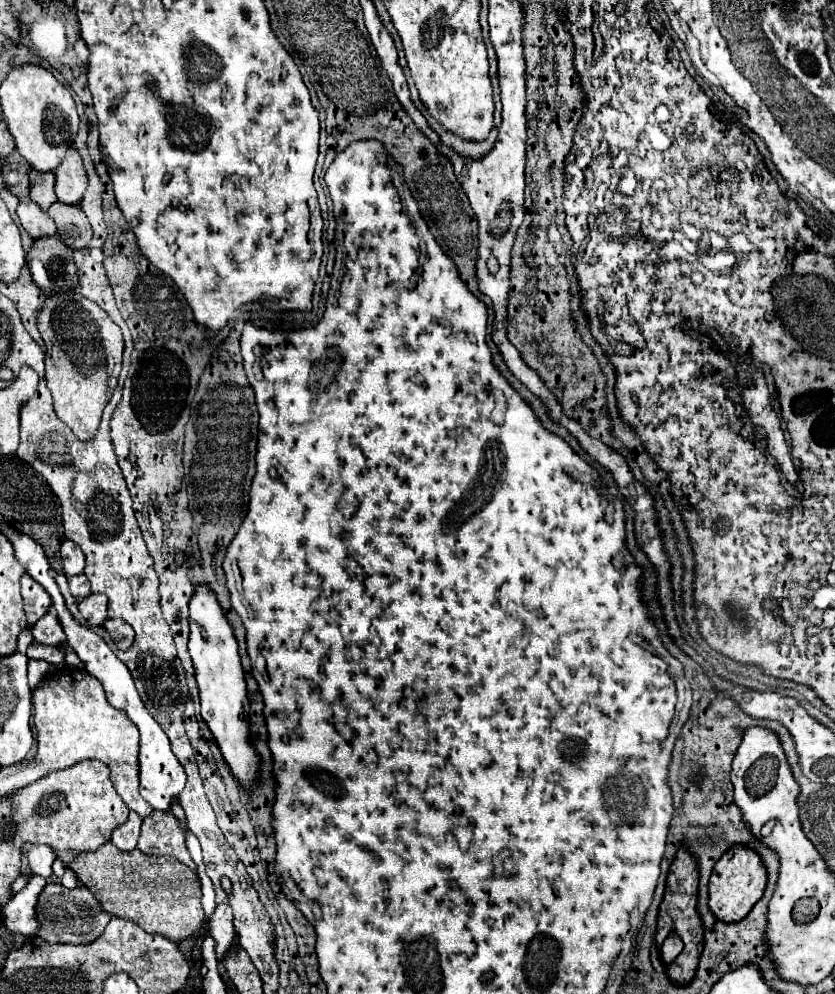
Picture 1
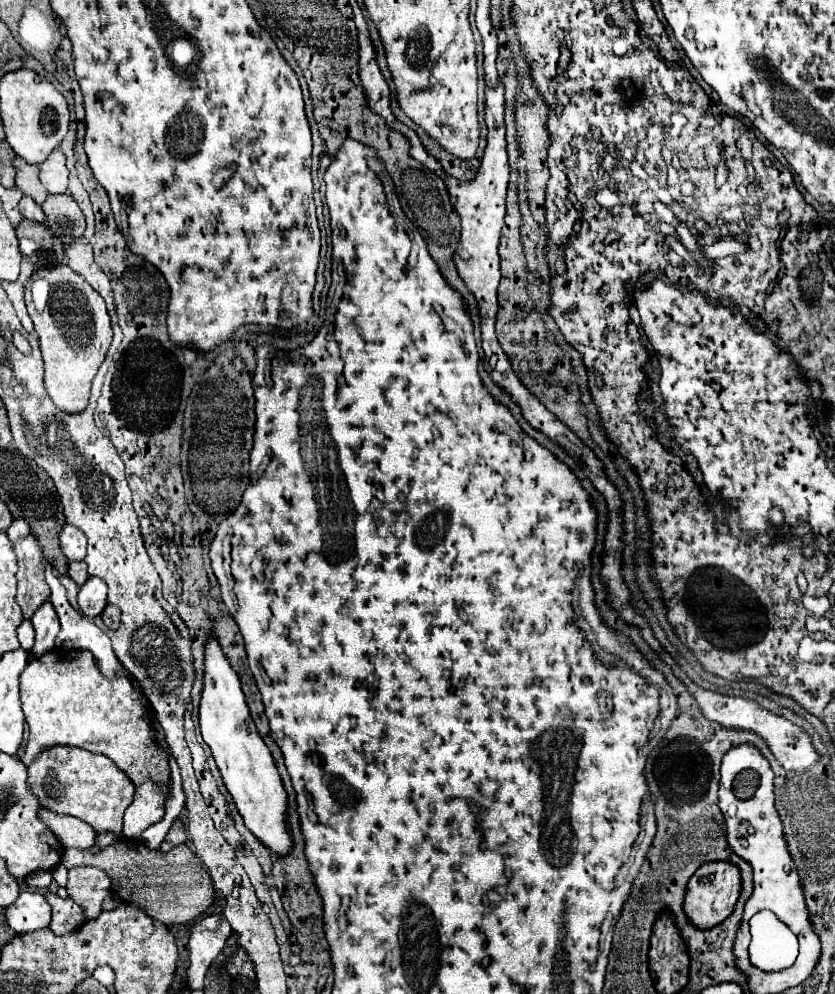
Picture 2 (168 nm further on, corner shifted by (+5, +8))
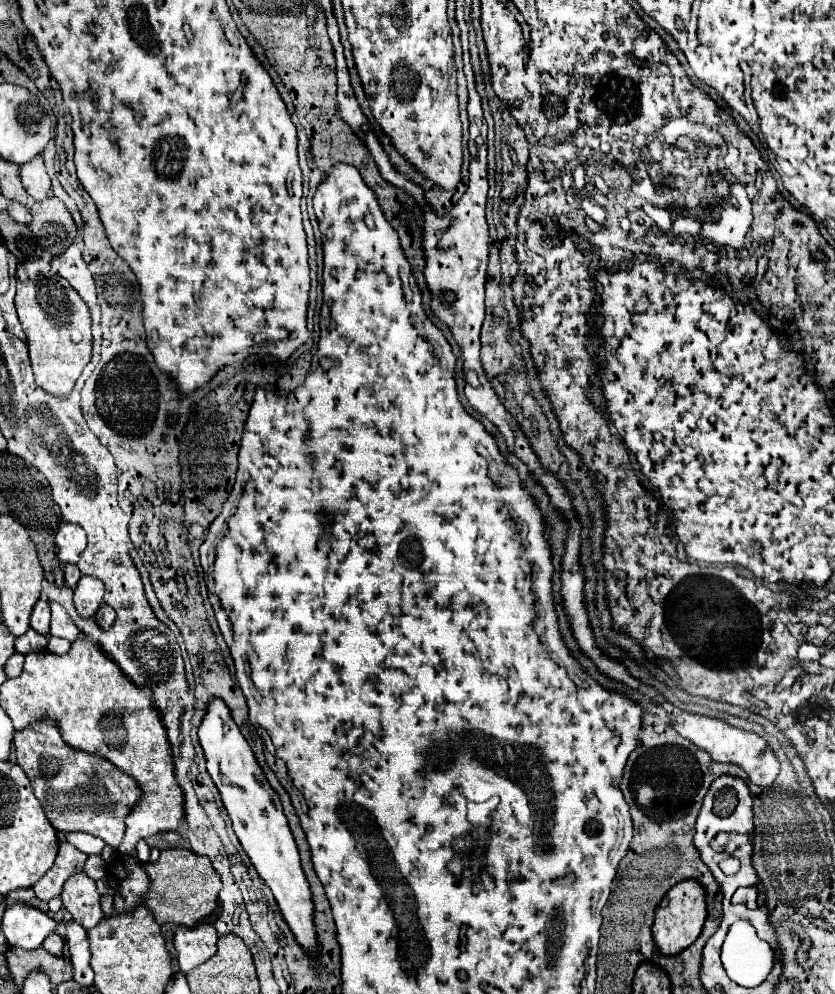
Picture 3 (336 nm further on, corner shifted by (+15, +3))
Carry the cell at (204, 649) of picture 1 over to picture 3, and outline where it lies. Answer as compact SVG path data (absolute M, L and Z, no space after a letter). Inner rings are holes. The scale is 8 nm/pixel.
M217 696L211 698L207 706L207 714L203 716L203 722L199 726L199 744L205 752L207 772L223 798L225 810L233 822L233 830L243 850L251 858L259 876L271 888L279 904L279 910L285 922L289 924L289 928L293 930L297 942L305 948L305 952L311 952L311 954L317 952L311 890L301 870L297 844L291 836L279 796L273 792L273 788L265 780L265 774L261 766L257 764L249 742L245 740L239 726L231 718L229 708Z

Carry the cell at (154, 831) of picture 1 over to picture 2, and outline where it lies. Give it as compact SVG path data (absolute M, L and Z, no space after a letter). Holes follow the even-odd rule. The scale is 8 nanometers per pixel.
M175 821L173 827L171 827L171 831L167 833L165 843L161 845L161 851L167 853L167 851L171 851L173 847L177 847L181 843L185 843L185 829L183 829L183 823L181 821Z

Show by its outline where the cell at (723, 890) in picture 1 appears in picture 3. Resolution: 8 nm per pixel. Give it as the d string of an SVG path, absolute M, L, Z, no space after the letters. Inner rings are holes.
M695 878L681 880L665 894L665 900L661 900L661 904L657 906L653 924L653 938L657 948L663 954L679 954L697 940L697 936L703 932L705 920L707 920L707 900L703 884L697 882Z

